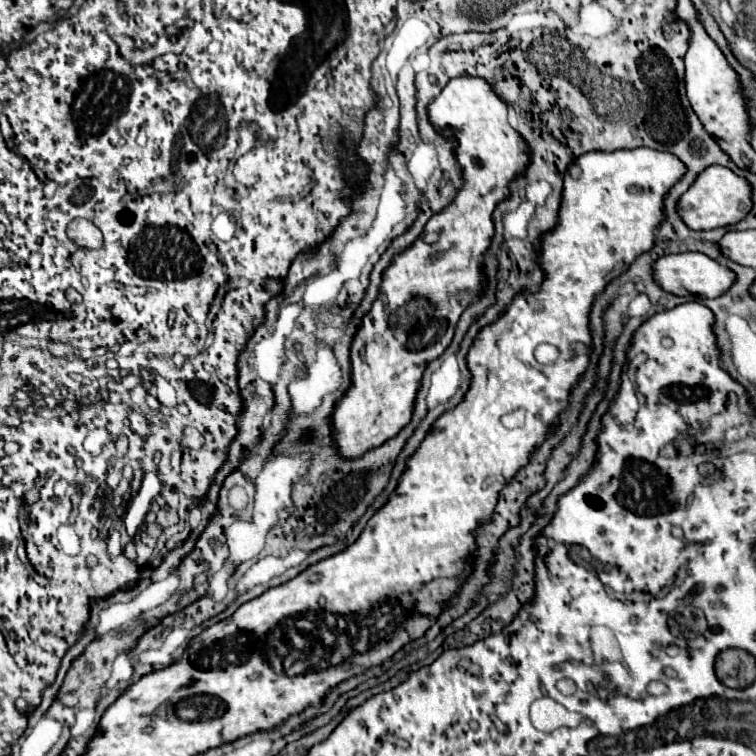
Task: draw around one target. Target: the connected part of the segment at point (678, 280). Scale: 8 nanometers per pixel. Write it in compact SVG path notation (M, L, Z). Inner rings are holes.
M683 252L683 254L667 254L657 258L653 264L653 280L669 294L675 296L703 296L703 298L717 298L723 292L727 292L731 288L731 284L735 282L735 274L727 268L723 268L721 264L717 264L715 260L711 260L709 256L701 254L701 252Z

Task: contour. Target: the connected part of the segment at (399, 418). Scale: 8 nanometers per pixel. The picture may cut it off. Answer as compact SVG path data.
M461 76L447 82L439 96L427 106L429 122L445 138L455 138L455 158L463 170L465 184L455 194L453 202L439 214L433 214L423 228L421 238L417 238L407 250L393 256L391 264L381 274L379 296L375 298L371 310L363 316L357 338L353 338L351 360L351 386L343 398L333 406L331 414L331 440L341 458L359 458L367 450L381 446L385 440L393 438L409 420L419 388L421 374L427 362L439 358L443 350L451 344L455 324L461 312L473 302L483 290L481 256L487 252L493 236L493 208L509 194L509 182L513 176L521 174L529 162L529 150L525 140L507 122L507 104L491 90L491 86L473 76Z

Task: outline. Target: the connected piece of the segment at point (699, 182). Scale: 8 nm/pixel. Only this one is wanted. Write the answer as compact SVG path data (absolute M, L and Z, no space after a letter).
M709 166L705 168L699 178L689 186L687 192L681 194L677 202L679 216L691 230L713 230L719 226L729 226L745 218L751 210L751 188L745 178L739 178L725 166Z

